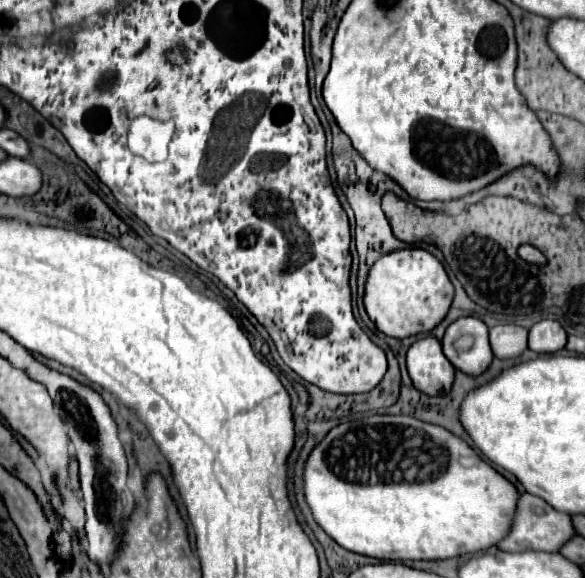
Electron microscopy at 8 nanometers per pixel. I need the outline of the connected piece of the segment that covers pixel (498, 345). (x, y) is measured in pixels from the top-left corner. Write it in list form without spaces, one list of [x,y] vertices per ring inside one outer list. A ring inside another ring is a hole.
[[[496,325],[490,329],[490,345],[498,359],[518,357],[528,345],[528,331],[518,325]]]

